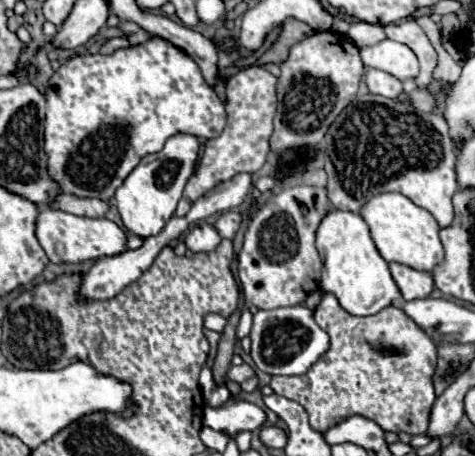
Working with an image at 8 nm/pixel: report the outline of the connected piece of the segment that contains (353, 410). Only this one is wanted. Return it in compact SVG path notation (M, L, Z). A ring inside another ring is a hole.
M325 293L319 307L315 309L315 321L323 331L329 333L331 349L305 375L271 377L271 383L269 383L271 389L277 395L283 395L287 399L301 403L309 413L311 427L319 433L323 433L325 427L333 425L341 417L349 417L349 415L363 415L375 421L383 431L393 431L393 433L403 431L409 435L425 433L429 427L431 407L437 399L435 387L433 387L437 345L401 309L393 305L371 317L353 317L339 305L339 301L331 293Z

